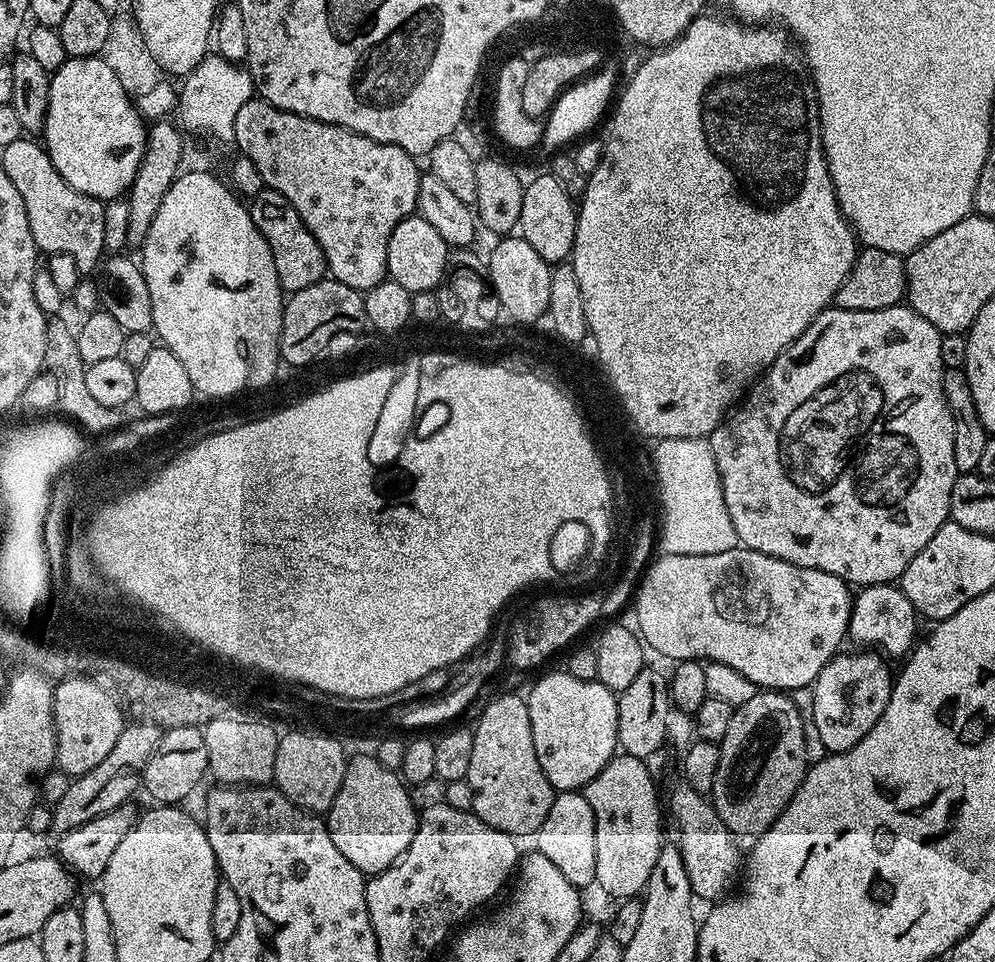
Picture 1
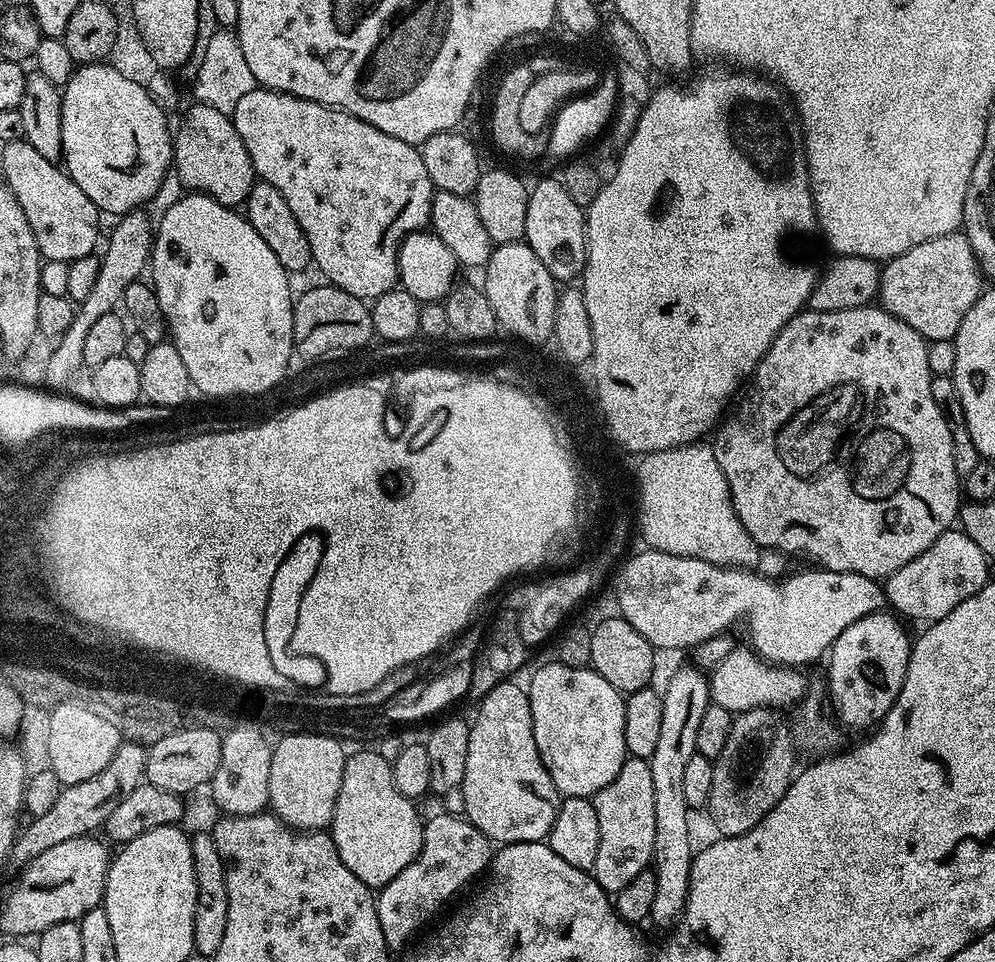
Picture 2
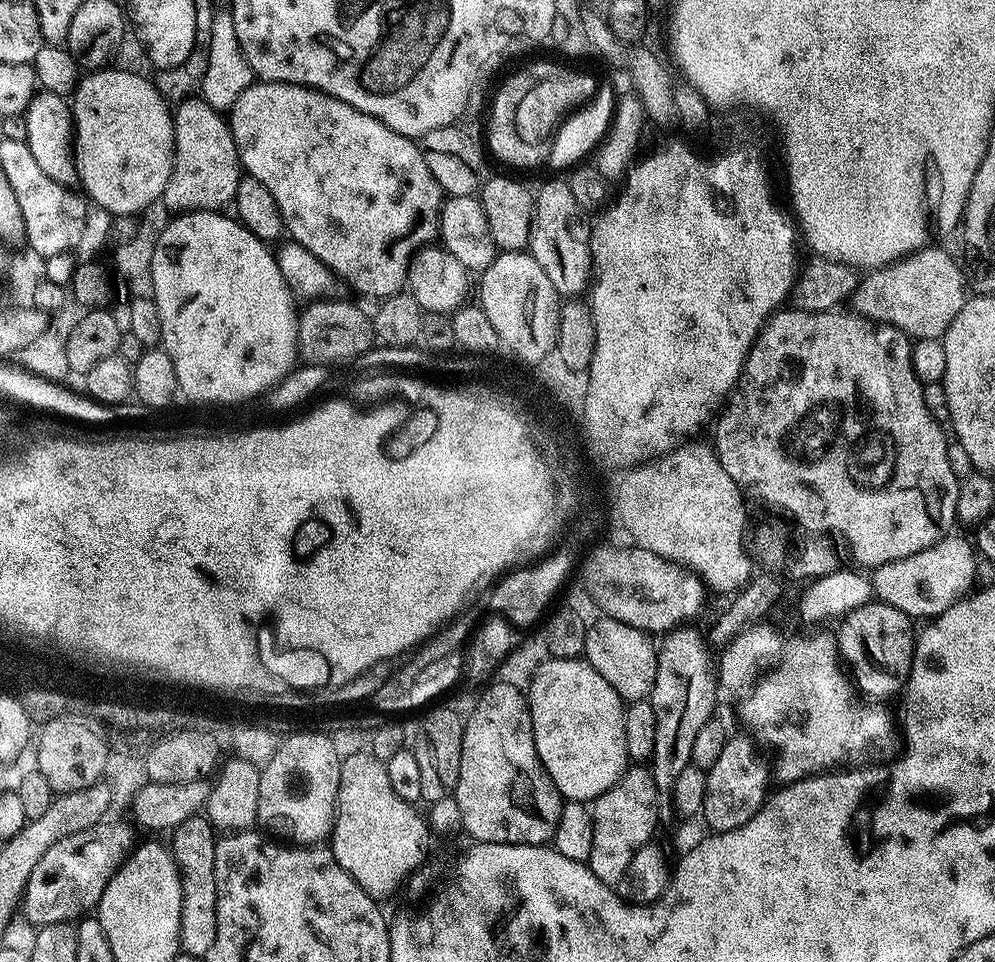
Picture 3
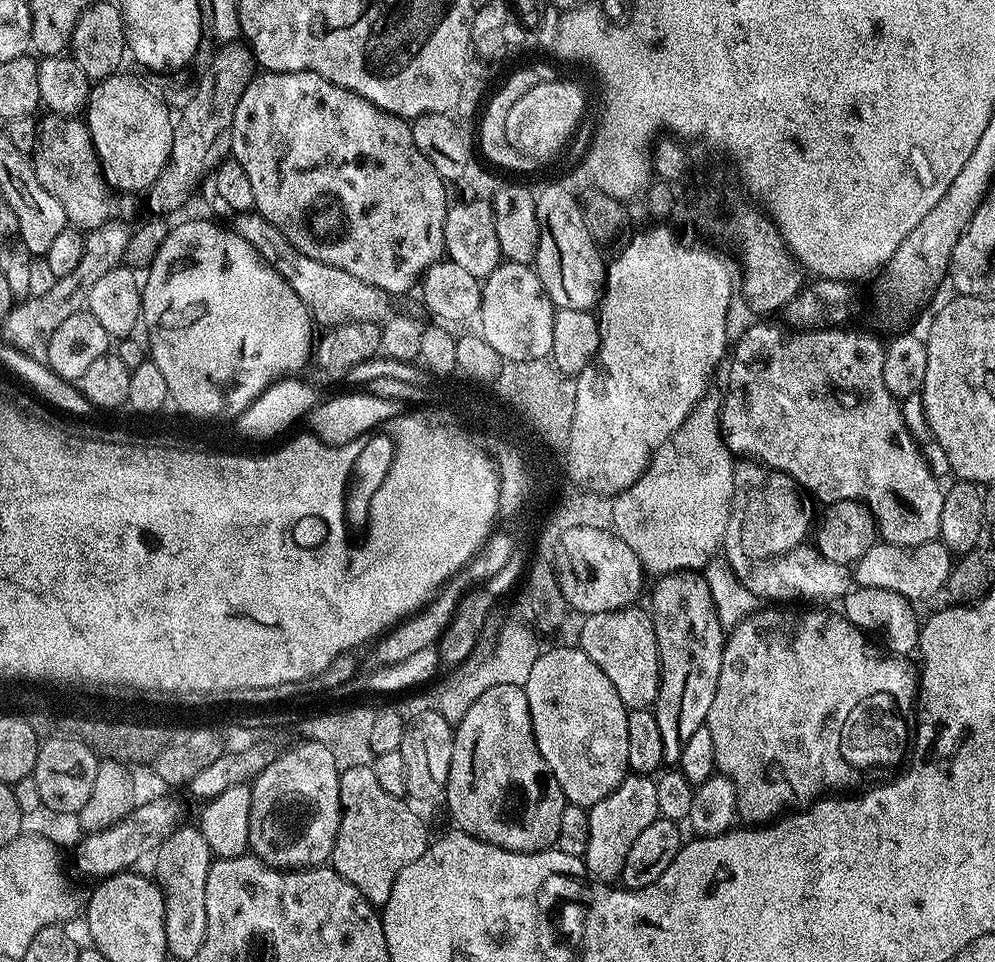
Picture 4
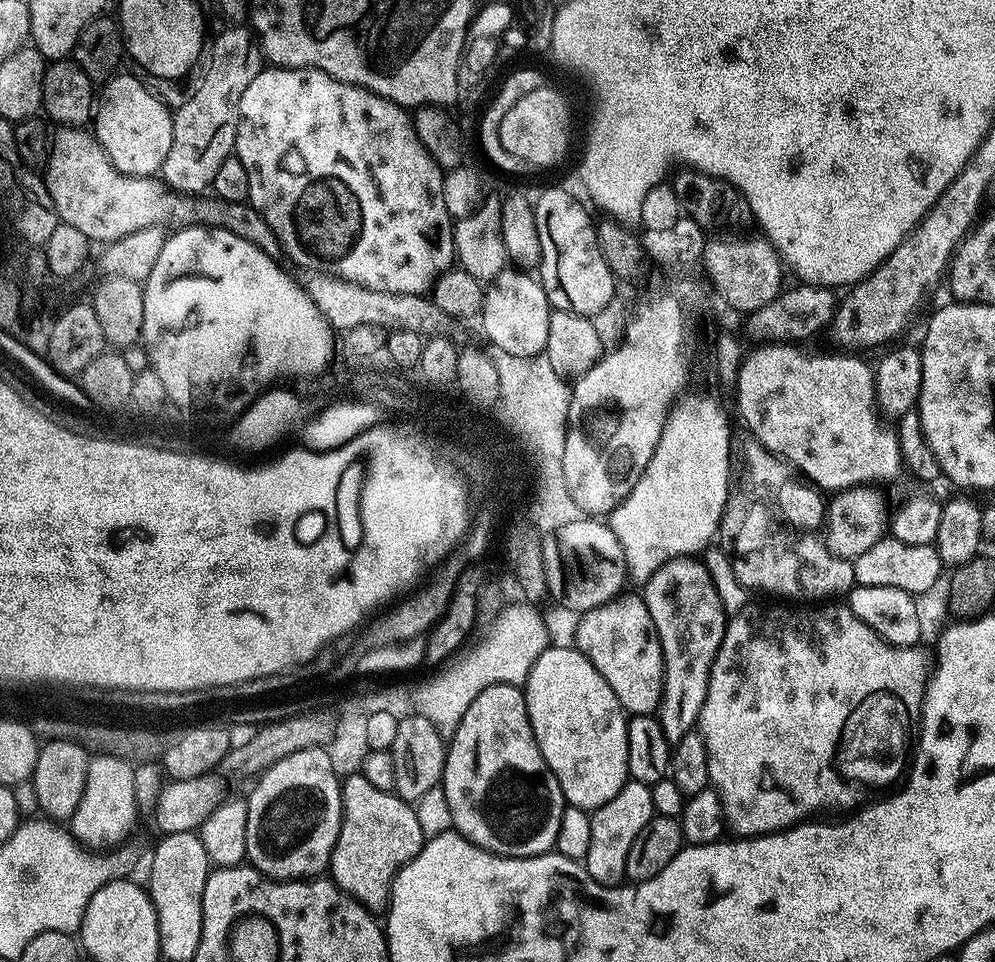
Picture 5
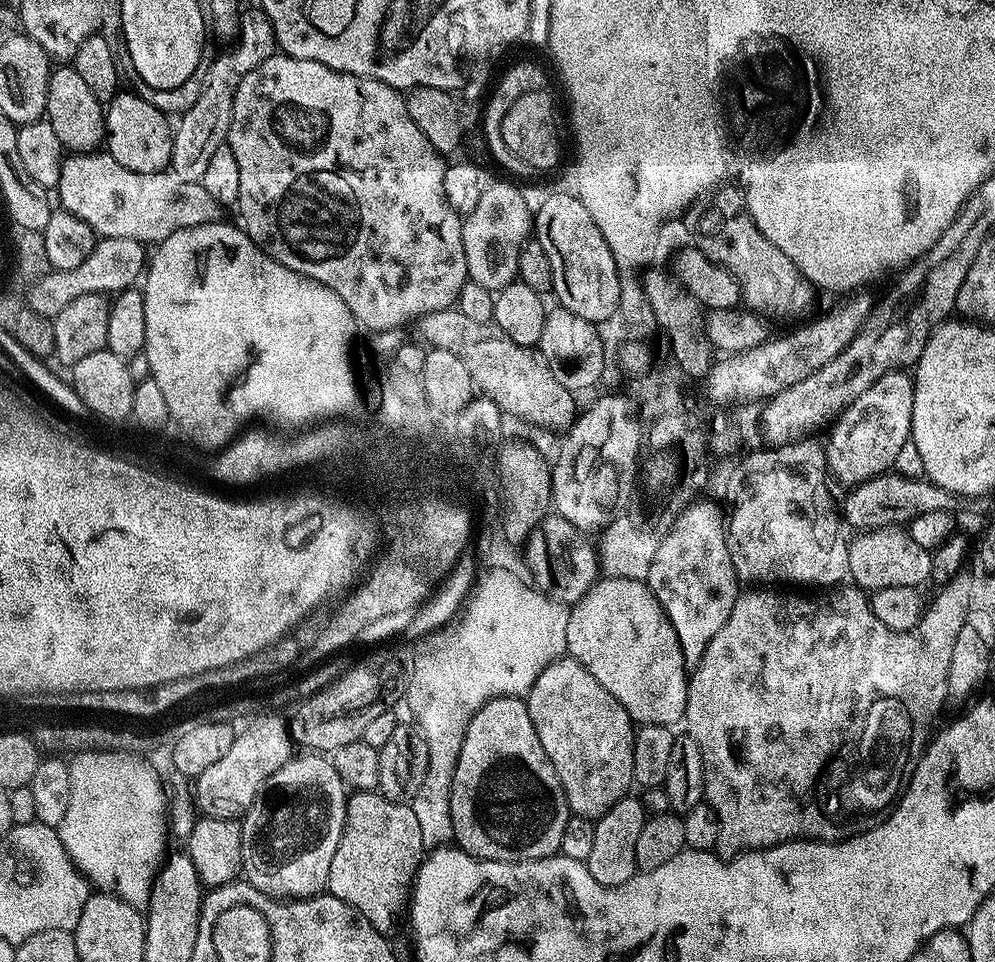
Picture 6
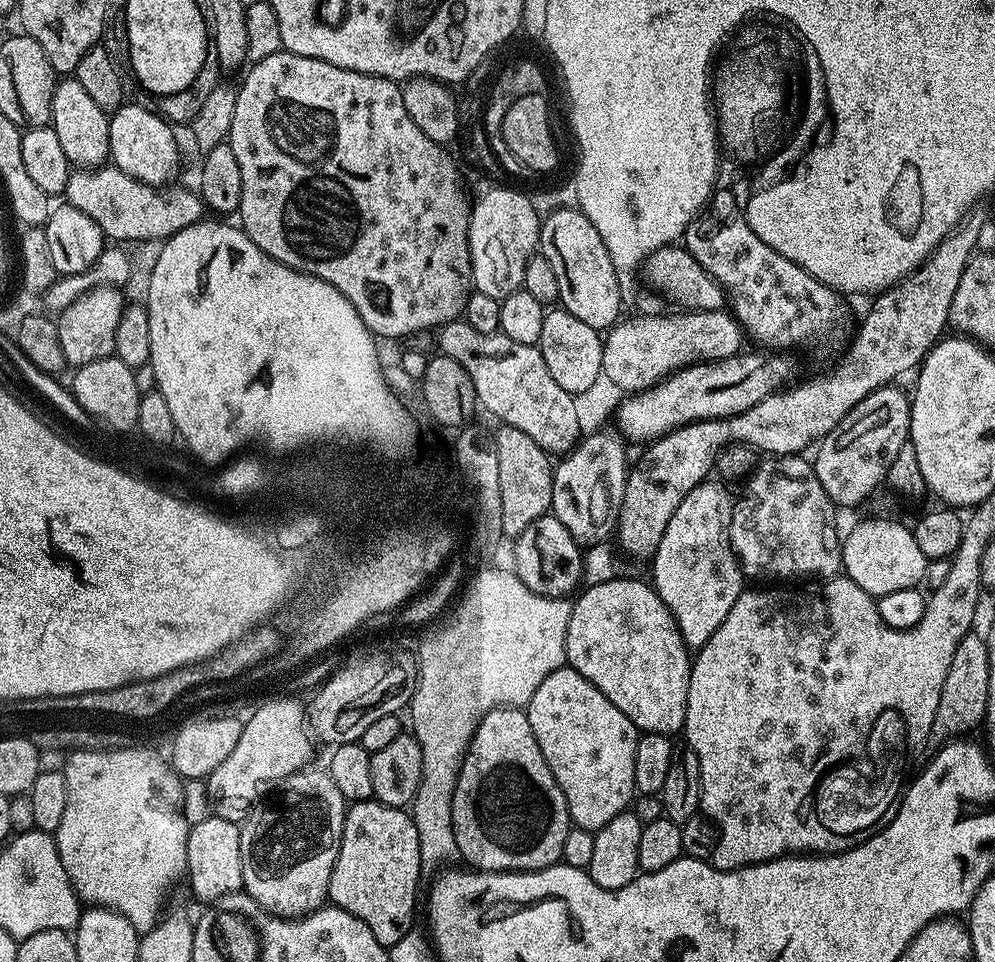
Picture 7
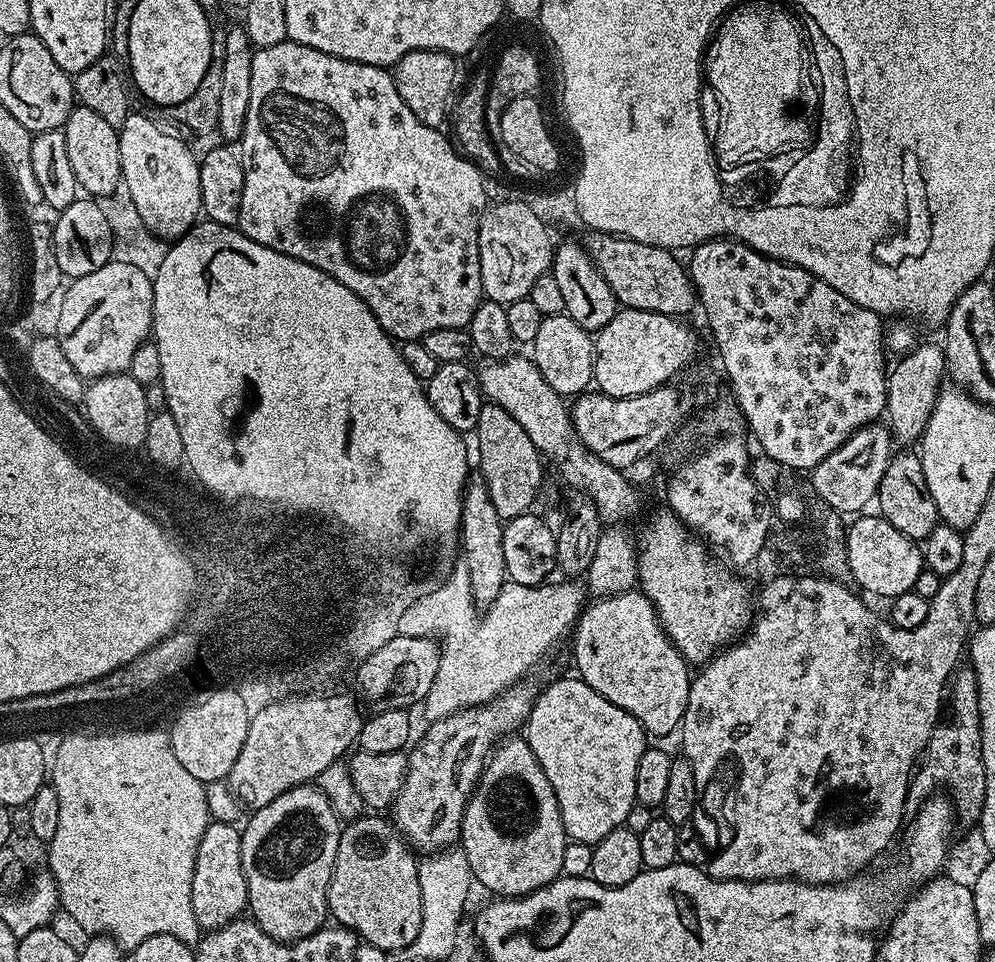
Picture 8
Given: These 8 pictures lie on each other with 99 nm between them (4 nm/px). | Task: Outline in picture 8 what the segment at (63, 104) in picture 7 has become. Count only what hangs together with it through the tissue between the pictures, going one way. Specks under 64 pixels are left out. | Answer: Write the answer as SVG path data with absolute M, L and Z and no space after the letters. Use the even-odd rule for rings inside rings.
M83 106L73 107L66 118L64 127L66 154L81 193L92 198L110 195L122 183L122 154L120 153L120 133L110 122L105 122L94 110Z

